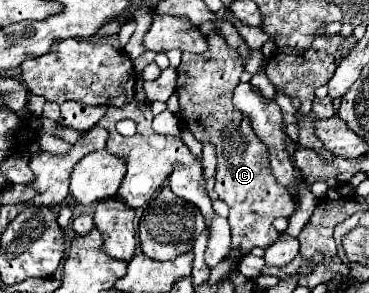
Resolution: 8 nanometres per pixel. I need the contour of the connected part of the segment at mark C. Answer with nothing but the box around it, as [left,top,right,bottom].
[176,32,294,258]

